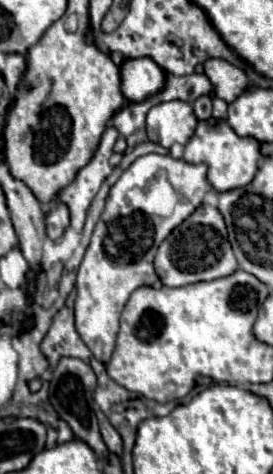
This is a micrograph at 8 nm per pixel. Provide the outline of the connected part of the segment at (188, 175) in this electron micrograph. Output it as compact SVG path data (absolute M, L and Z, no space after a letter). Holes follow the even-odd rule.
M146 154L140 156L110 188L106 198L106 208L94 228L92 242L86 250L86 256L78 268L76 290L78 298L74 304L76 310L76 330L84 344L92 350L94 358L100 362L108 362L116 344L118 334L118 318L128 300L128 296L140 286L152 286L158 276L154 270L154 256L160 242L180 224L184 222L200 204L204 194L210 190L206 180L204 164L186 164L184 160L174 160L172 156ZM158 172L168 174L168 182L174 192L180 196L180 202L174 206L168 218L150 216L144 210L138 210L130 202L130 192L140 190L148 192L150 184L156 180Z

